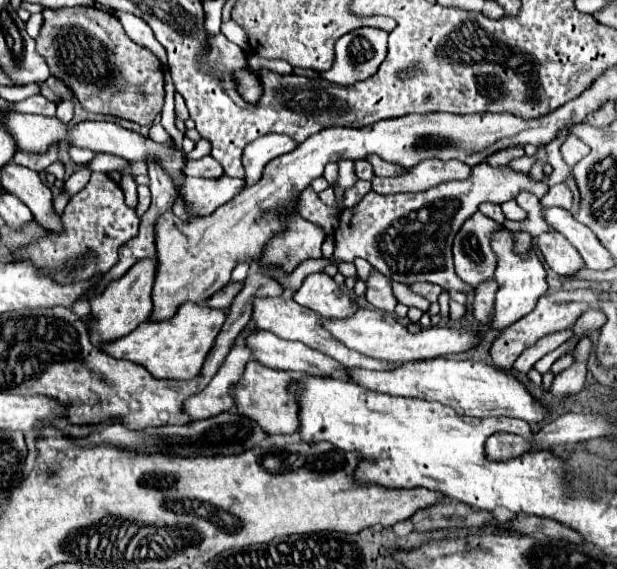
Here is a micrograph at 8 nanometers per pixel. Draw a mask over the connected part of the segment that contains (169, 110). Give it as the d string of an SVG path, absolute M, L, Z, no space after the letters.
M165 71L165 99L161 111L161 124L167 133L173 138L175 144L181 148L181 141L183 141L184 134L181 133L175 126L175 106L174 95L175 86L169 71Z

